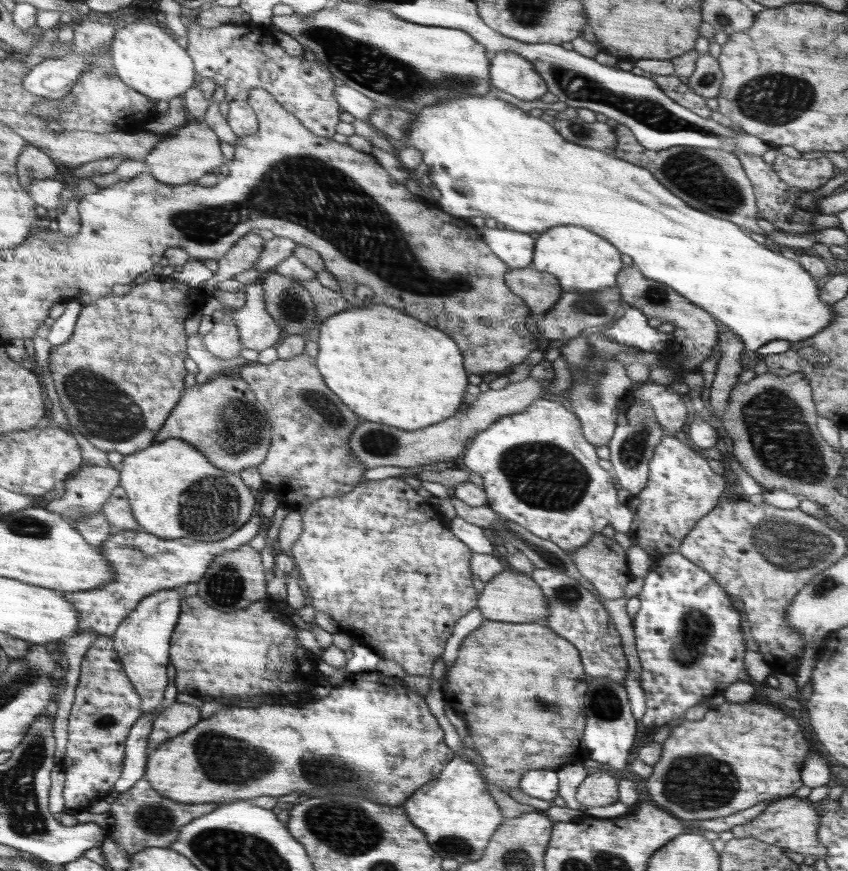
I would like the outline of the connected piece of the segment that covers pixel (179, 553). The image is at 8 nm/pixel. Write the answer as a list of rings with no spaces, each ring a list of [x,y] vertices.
[[[260,511],[254,513],[250,522],[242,525],[236,533],[216,542],[198,542],[191,538],[167,539],[144,530],[115,529],[99,547],[113,568],[115,580],[103,584],[104,587],[92,588],[92,591],[61,592],[80,612],[79,632],[94,631],[99,635],[112,635],[149,594],[198,582],[219,554],[238,550],[257,536],[261,515]]]

